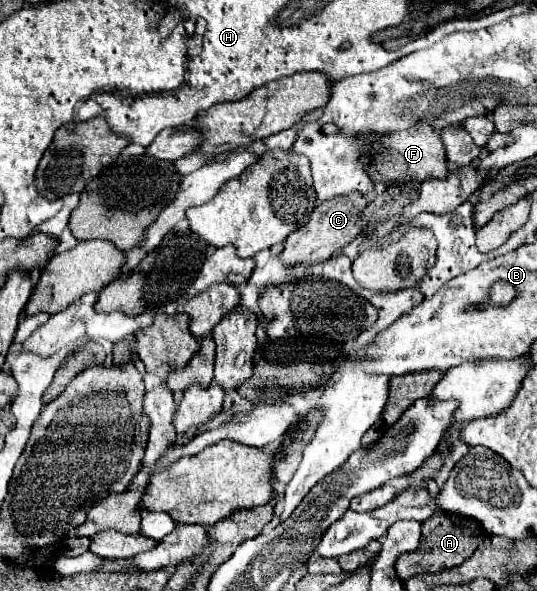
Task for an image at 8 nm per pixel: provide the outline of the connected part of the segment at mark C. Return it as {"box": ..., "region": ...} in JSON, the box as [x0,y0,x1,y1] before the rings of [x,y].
{"box":[282,193,368,265],"region":[[[348,193],[348,195],[338,195],[334,199],[328,199],[324,203],[320,203],[312,215],[310,215],[310,221],[296,229],[286,245],[284,245],[284,251],[282,251],[282,259],[286,265],[298,265],[298,263],[320,263],[320,261],[326,261],[330,259],[336,251],[340,251],[344,245],[352,243],[364,223],[360,221],[360,213],[364,211],[364,207],[368,205],[366,197],[362,193]]]}

